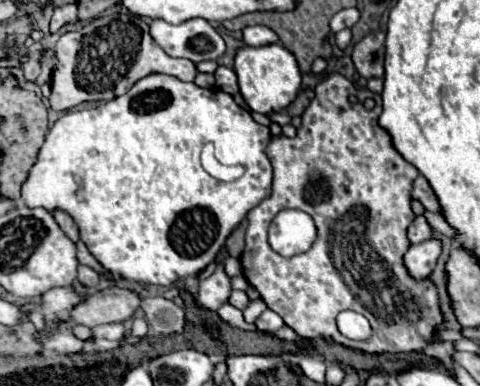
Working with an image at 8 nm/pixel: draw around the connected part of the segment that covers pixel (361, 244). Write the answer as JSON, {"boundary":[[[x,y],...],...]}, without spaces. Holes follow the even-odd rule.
{"boundary":[[[332,73],[316,85],[316,95],[302,113],[302,125],[298,127],[296,137],[290,139],[278,135],[272,137],[268,143],[268,159],[274,169],[272,193],[246,215],[246,247],[240,263],[246,281],[260,293],[266,305],[276,311],[284,319],[284,323],[300,335],[308,339],[332,337],[342,347],[358,349],[364,353],[410,353],[420,351],[430,341],[434,327],[440,323],[440,307],[432,281],[416,281],[408,275],[402,263],[402,257],[410,247],[406,229],[414,219],[414,213],[410,209],[410,191],[418,169],[392,147],[390,135],[378,125],[380,113],[380,95],[372,93],[370,89],[356,89],[340,73]],[[368,99],[374,101],[372,109],[364,107],[364,101]],[[286,207],[296,207],[308,213],[316,223],[318,237],[304,255],[282,257],[268,245],[268,225],[274,215]],[[390,287],[394,287],[396,293],[408,301],[408,305],[402,305],[398,321],[386,321],[374,315],[358,299],[358,295],[390,295]],[[344,309],[354,309],[370,319],[372,337],[368,341],[350,341],[340,335],[336,327],[336,315]]]}

